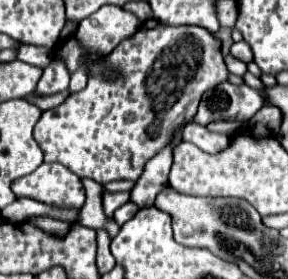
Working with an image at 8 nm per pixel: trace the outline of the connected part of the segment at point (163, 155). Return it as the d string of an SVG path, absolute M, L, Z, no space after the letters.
M182 129L174 137L174 143L170 143L166 149L158 153L152 161L148 161L142 177L136 181L136 187L130 191L130 201L138 207L152 207L156 195L168 185L168 171L172 165L172 147L180 141Z

